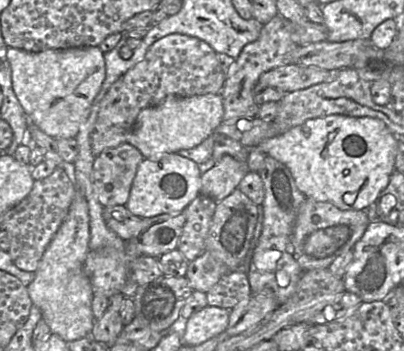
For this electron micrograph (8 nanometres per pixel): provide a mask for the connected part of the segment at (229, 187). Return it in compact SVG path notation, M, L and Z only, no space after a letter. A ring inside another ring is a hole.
M225 156L201 175L200 194L219 202L238 188L248 172L247 163Z

